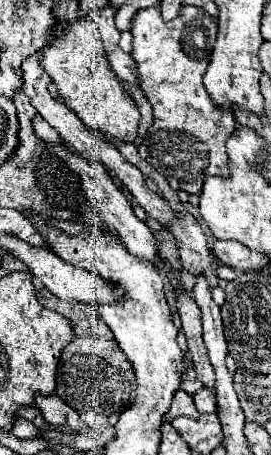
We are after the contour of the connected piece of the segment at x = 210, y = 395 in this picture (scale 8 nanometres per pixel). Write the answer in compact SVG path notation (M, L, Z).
M202 389L194 395L198 401L202 413L216 413L216 391L214 389Z

